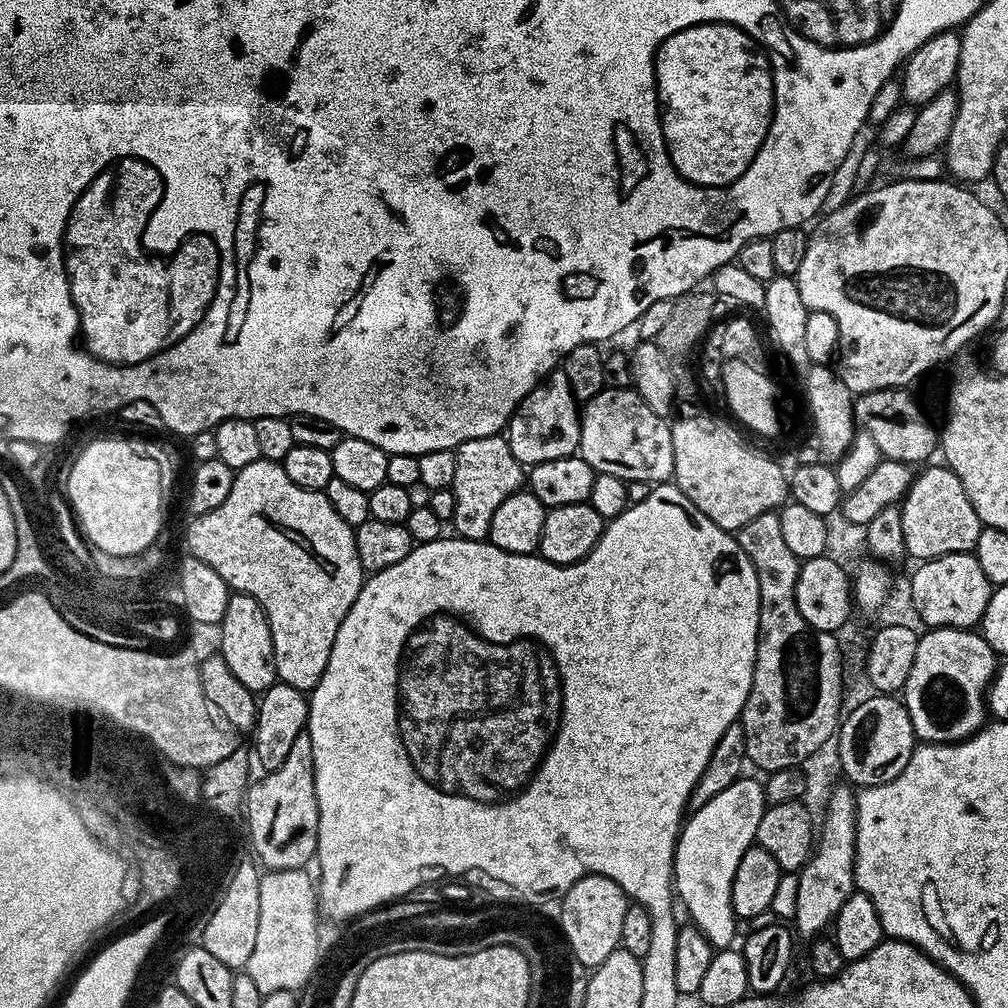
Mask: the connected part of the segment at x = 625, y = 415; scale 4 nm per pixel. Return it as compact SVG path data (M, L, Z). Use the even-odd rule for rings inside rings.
M605 387L594 398L585 401L578 420L578 454L596 472L613 474L628 484L642 482L647 486L665 483L673 477L673 444L669 423L650 410L635 389Z

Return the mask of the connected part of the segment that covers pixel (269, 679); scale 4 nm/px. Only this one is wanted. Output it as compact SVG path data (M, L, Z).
M241 592L229 595L219 625L221 628L219 654L224 657L227 666L239 682L255 694L262 694L271 684L277 683L276 666L272 663L272 635L260 603Z

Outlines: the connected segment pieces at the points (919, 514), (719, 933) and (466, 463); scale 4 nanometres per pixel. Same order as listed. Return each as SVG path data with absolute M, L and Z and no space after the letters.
M939 466L940 468L928 468L924 473L917 475L913 479L911 486L908 487L908 492L905 494L902 503L899 505L901 520L902 520L902 536L905 539L905 550L909 557L916 559L916 562L923 562L926 560L933 560L939 556L946 554L962 554L963 552L975 553L976 543L978 542L978 534L981 530L981 522L978 514L974 510L974 506L970 506L970 498L966 498L966 490L962 490L962 482L958 482L958 478L952 473L951 468L947 466Z
M741 778L728 784L726 790L722 790L722 794L714 794L714 798L706 802L706 806L695 809L683 821L676 841L676 861L672 863L674 892L679 903L681 900L685 910L688 911L689 918L687 919L705 936L713 949L729 947L736 936L738 921L730 902L730 890L734 882L734 873L738 871L738 862L742 862L742 854L753 847L758 822L762 822L765 807L763 783L759 779L756 781Z
M503 435L486 438L474 438L462 442L455 448L454 482L451 489L454 494L454 514L450 521L456 527L455 535L461 540L487 541L490 530L490 518L494 510L510 498L510 494L521 491L526 480L525 465L519 464Z

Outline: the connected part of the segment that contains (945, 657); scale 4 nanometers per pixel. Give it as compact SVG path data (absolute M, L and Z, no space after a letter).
M928 628L919 638L910 678L906 678L902 689L917 741L956 744L966 740L985 727L986 689L996 675L996 651L979 631L970 628Z

